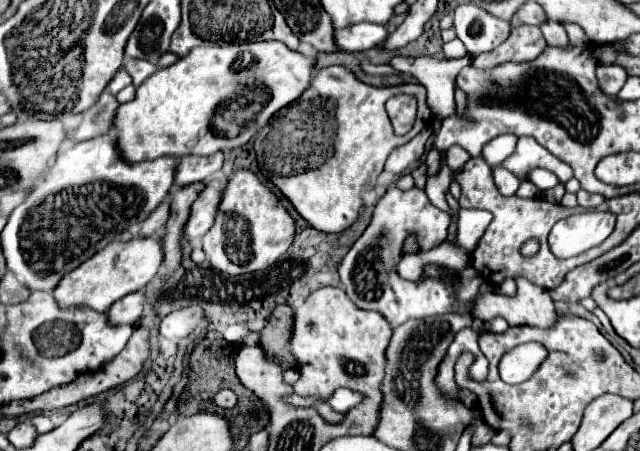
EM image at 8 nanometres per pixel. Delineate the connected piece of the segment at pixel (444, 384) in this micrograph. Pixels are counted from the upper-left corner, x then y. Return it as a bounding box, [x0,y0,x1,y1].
[437,353,461,399]

